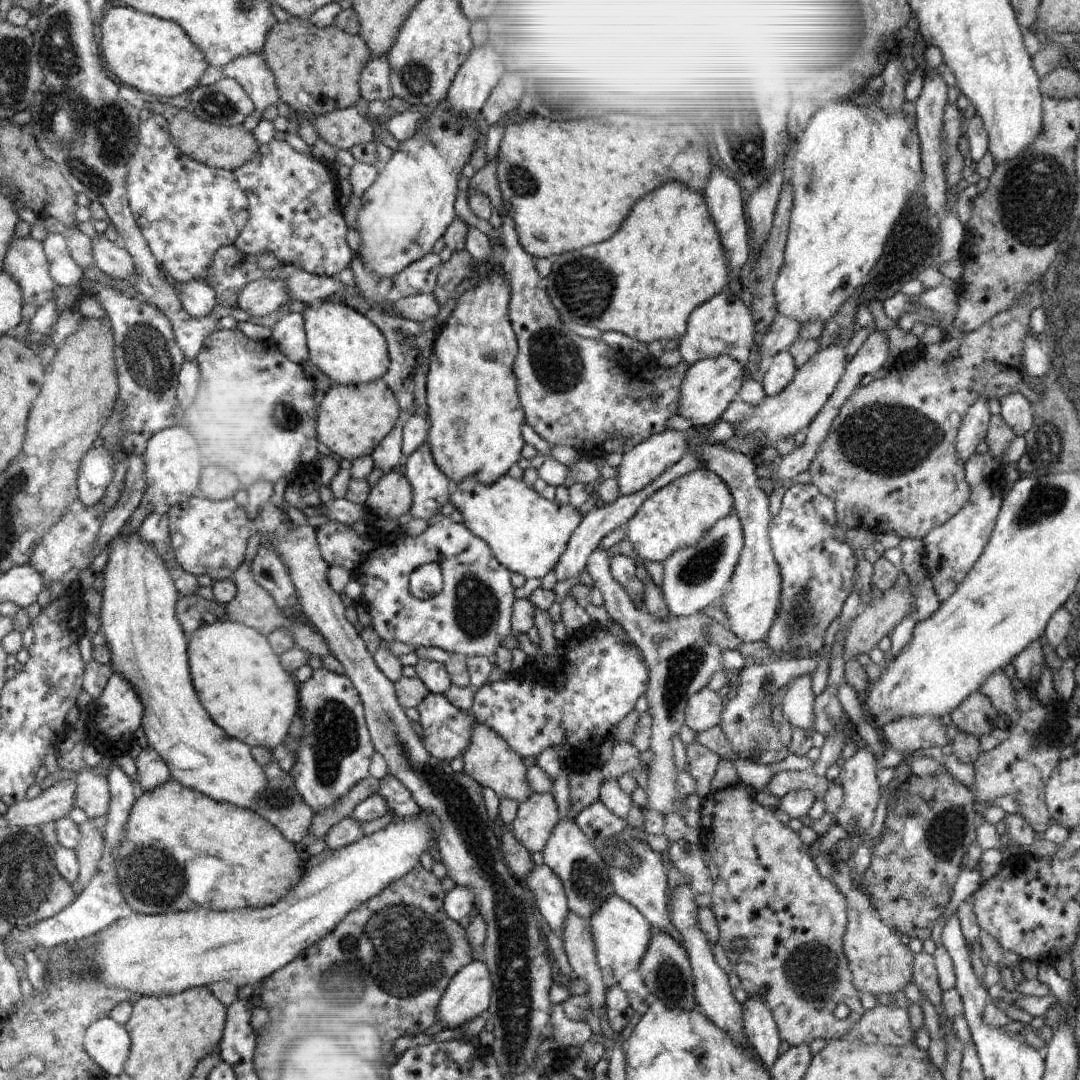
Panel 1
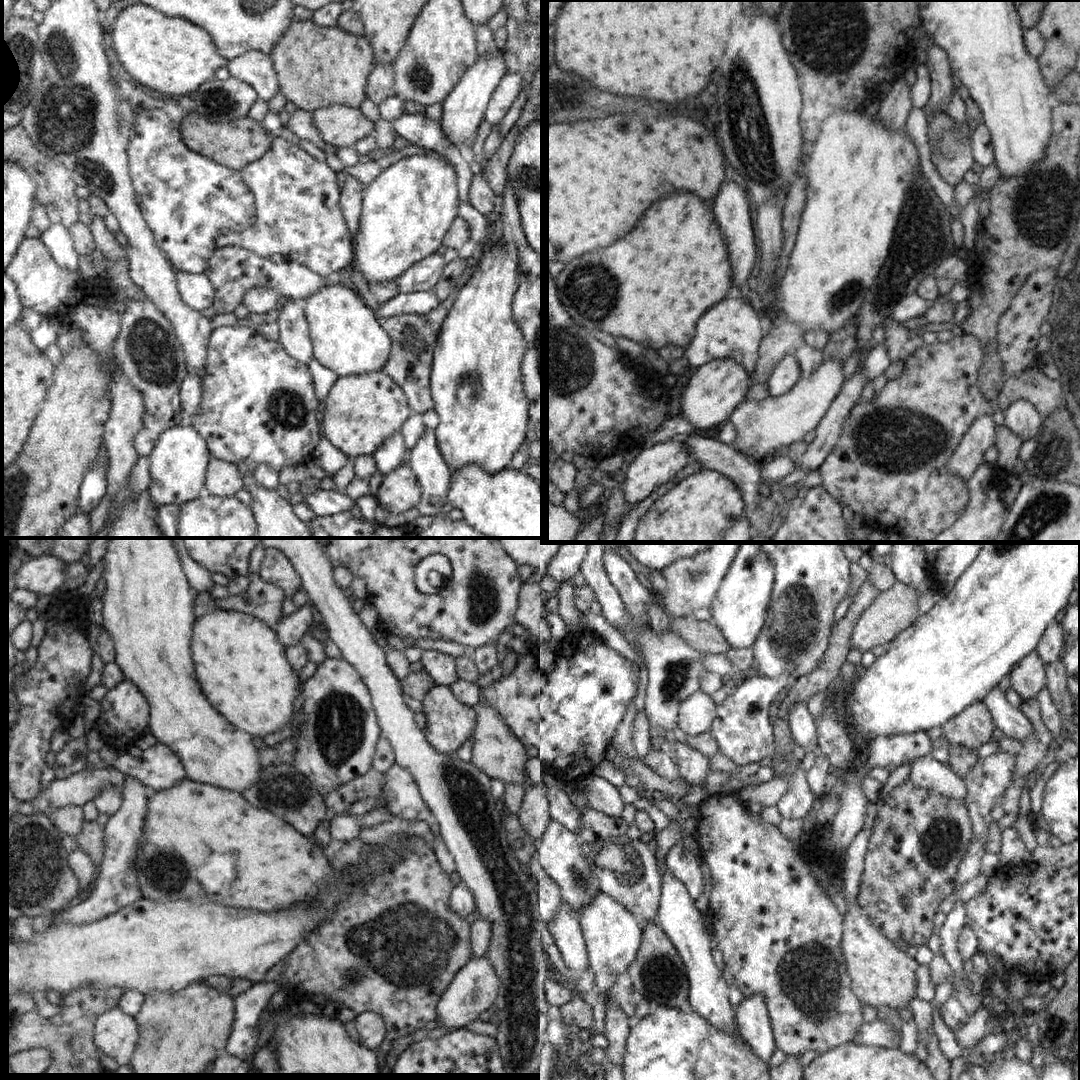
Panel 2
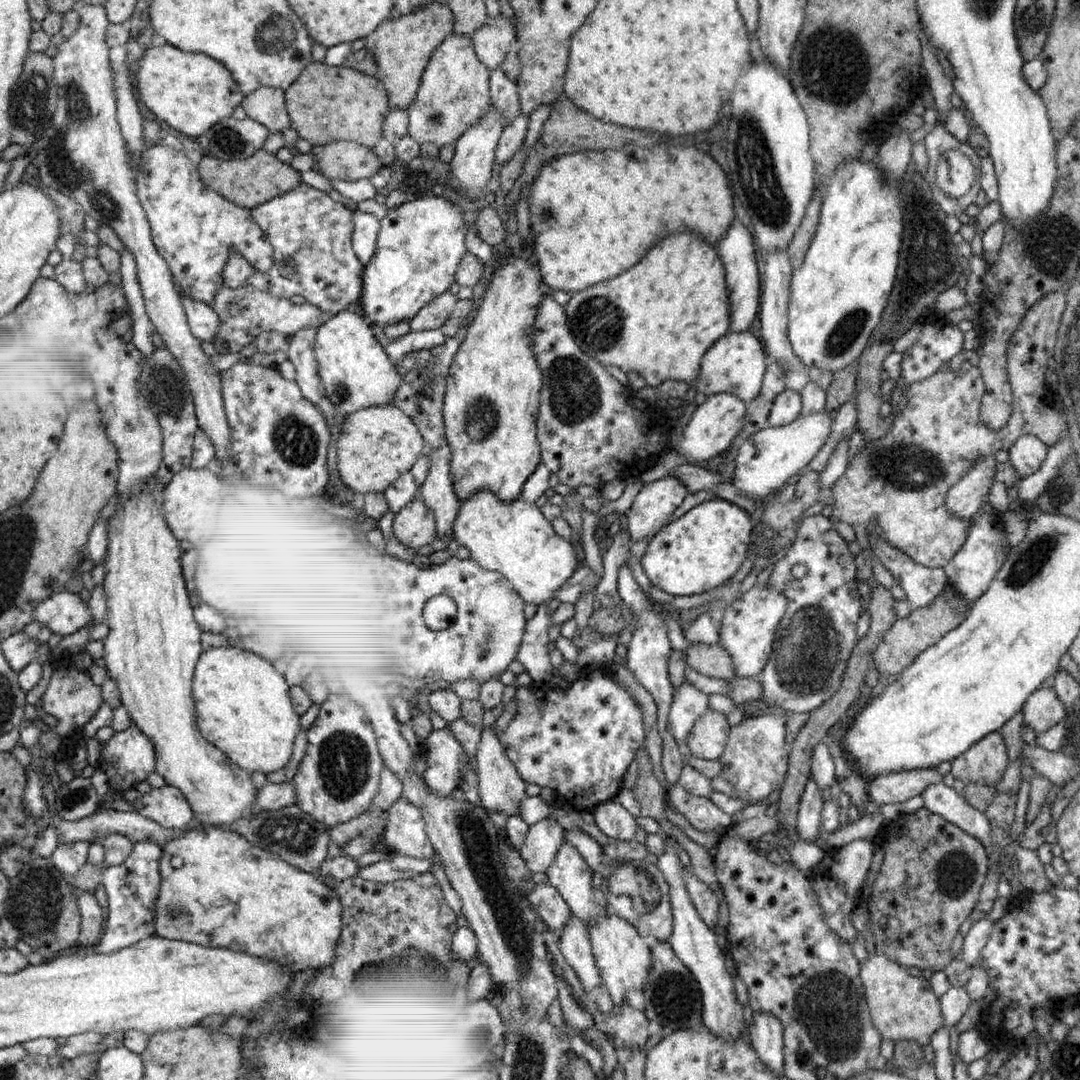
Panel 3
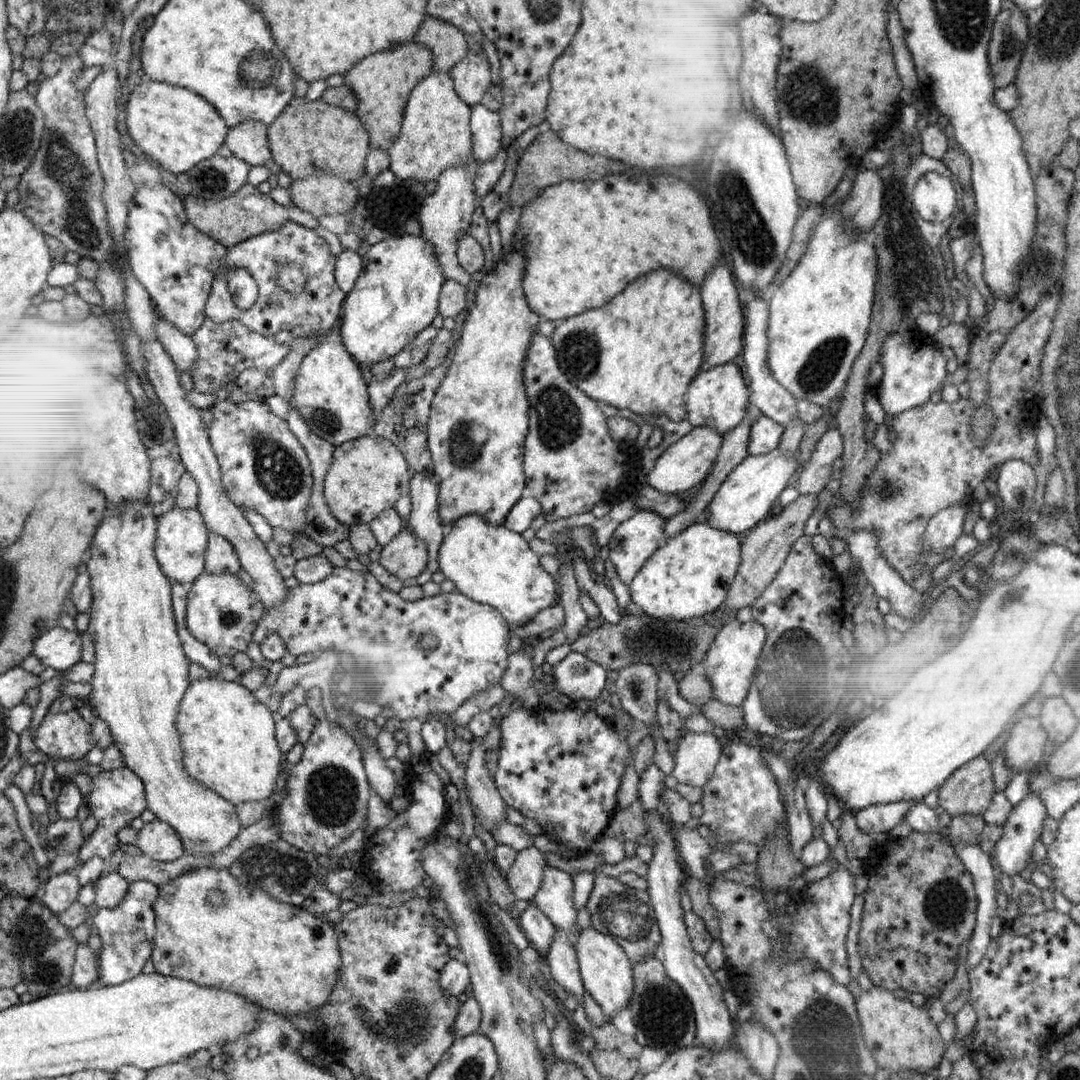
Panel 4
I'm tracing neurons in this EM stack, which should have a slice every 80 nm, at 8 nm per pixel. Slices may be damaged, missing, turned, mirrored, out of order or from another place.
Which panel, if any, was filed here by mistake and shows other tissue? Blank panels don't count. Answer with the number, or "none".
none

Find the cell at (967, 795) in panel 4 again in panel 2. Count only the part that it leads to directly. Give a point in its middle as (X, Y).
(973, 728)

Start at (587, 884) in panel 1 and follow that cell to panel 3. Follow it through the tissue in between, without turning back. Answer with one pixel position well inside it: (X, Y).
(570, 875)

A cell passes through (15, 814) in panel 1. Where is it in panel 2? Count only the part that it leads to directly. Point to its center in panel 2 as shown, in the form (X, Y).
(82, 787)

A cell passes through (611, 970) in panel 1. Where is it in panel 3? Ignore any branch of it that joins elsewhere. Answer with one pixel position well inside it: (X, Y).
(624, 960)

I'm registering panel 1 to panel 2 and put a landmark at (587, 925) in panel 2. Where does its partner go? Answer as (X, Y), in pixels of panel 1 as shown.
(589, 920)

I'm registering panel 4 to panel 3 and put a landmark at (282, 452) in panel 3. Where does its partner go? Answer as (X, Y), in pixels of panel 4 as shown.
(268, 486)

